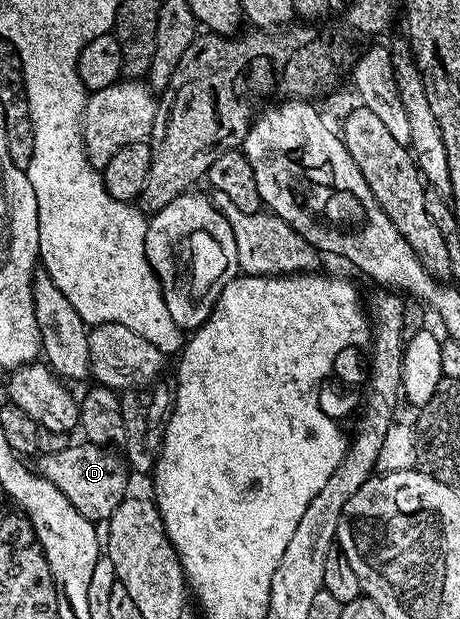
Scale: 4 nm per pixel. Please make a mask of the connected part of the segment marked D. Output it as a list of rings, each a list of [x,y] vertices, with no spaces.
[[[71,443],[59,453],[49,453],[38,458],[38,472],[57,482],[63,494],[73,503],[73,507],[85,519],[96,523],[106,522],[108,517],[117,511],[117,507],[122,503],[124,497],[128,496],[127,473],[129,466],[122,456],[119,457],[111,447],[93,445],[90,443]]]

